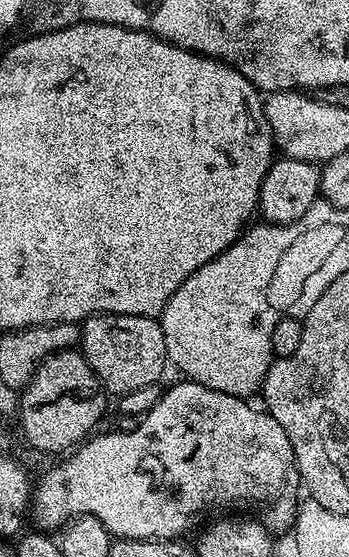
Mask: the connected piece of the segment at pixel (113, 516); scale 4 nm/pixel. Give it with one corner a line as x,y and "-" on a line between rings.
183,382
176,384
173,388
165,387
160,394
159,402
147,412
139,421
137,428
132,428
129,432
104,432
93,435
91,438
83,441
71,454
65,455
61,464
56,464
44,477
34,484
34,491
30,501
30,520
32,520
37,529
55,530
63,529
64,525
72,519
73,516
93,516
106,526
106,530
112,533
113,537
121,540
170,540
180,538
183,532
188,532
192,527
195,529
201,523
200,516
207,512
212,512
215,508
224,508
229,504
230,507
236,508
253,508
255,515
273,533
279,534
283,528
286,530
293,527
298,507
298,497
296,498
296,484
298,488
298,473
296,471
296,459
294,450
290,446
290,438
286,438
286,430
274,422
274,418
263,407
255,408
252,402
247,399
222,394
218,390
210,390
201,384

